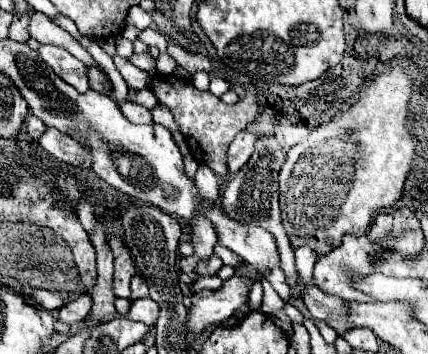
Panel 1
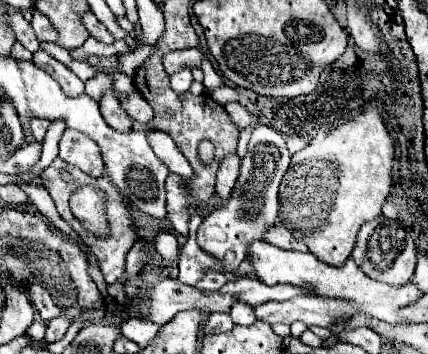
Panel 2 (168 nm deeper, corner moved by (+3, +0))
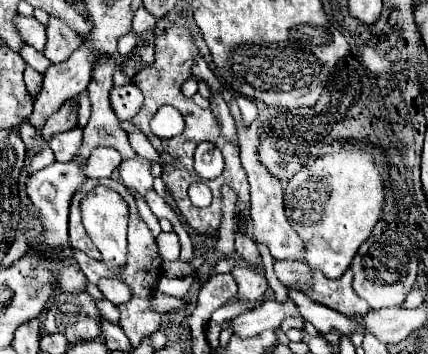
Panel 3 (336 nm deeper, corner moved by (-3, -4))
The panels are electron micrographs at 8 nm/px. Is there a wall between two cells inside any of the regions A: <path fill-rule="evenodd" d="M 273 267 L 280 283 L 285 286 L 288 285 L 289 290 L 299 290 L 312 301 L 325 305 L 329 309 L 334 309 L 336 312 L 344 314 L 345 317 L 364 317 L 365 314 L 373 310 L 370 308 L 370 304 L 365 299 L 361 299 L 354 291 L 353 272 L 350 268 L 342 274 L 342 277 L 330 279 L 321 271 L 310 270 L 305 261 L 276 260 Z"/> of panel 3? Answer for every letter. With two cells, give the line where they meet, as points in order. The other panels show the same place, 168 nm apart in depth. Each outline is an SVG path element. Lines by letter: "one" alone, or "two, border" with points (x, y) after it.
A: two, border (311, 270), (311, 282), (307, 288), (303, 289), (294, 281), (288, 285)

